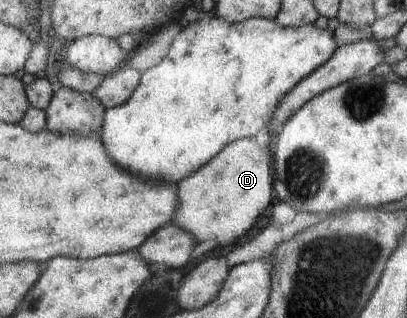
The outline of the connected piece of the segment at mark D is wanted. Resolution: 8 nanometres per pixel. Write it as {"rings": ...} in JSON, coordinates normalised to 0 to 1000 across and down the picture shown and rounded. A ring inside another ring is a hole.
{"rings":[[[629,428],[582,440],[435,579],[440,648],[420,698],[467,730],[484,764],[526,755],[536,774],[560,774],[629,704],[629,679],[668,629],[668,579],[673,535],[663,465],[654,453],[639,459]]]}

